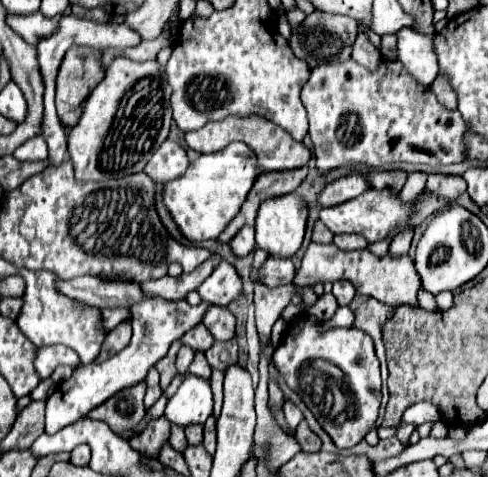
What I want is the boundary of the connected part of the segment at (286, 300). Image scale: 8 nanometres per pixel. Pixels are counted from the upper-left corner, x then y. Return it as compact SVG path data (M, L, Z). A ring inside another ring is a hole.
M256 284L254 306L256 306L256 328L258 328L258 340L261 348L270 339L270 330L272 330L274 322L280 318L282 310L290 304L290 296L294 290L302 292L302 300L306 304L310 304L314 300L314 292L310 286L296 288L294 284L290 284L290 286L280 286L280 288L266 288L264 284Z

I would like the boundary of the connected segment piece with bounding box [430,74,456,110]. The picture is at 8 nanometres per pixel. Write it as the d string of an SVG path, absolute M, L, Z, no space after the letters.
M440 74L434 84L430 86L430 90L436 94L436 98L440 100L440 104L444 104L446 108L454 110L456 108L456 94L454 94L454 88L450 86L448 78L444 74Z

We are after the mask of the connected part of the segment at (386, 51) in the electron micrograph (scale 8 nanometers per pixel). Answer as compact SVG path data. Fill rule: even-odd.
M394 34L381 37L381 55L384 59L395 60L397 58L396 43L397 37Z

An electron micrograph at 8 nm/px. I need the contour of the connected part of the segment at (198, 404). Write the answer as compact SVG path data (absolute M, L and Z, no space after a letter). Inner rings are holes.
M188 374L178 392L168 400L164 416L170 424L186 428L190 424L204 424L212 414L210 380Z

